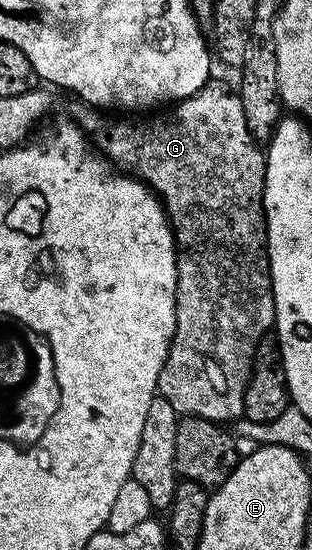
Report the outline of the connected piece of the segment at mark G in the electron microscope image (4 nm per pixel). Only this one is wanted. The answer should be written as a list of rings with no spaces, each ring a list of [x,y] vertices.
[[[210,79],[191,97],[171,104],[165,111],[158,111],[155,117],[142,115],[139,121],[133,121],[130,115],[103,115],[97,108],[82,107],[76,116],[77,124],[83,133],[87,134],[93,148],[105,160],[114,166],[115,170],[136,177],[150,186],[166,210],[170,227],[174,230],[174,243],[178,250],[178,278],[176,279],[176,327],[174,337],[170,340],[170,350],[166,356],[164,367],[160,371],[157,396],[168,399],[172,407],[182,417],[199,417],[219,423],[237,422],[244,414],[244,395],[246,380],[250,377],[250,364],[254,362],[254,352],[263,337],[274,329],[274,292],[270,282],[270,257],[266,254],[266,212],[262,209],[262,192],[266,186],[266,159],[259,142],[248,131],[248,123],[244,119],[244,107],[237,92],[229,89],[222,81]]]

